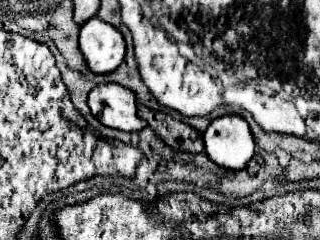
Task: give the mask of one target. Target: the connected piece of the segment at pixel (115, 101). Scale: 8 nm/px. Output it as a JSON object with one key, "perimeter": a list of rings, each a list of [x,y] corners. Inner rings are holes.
{"perimeter":[[[119,83],[95,85],[87,95],[87,105],[91,113],[107,127],[119,131],[141,131],[147,127],[147,121],[137,115],[133,91],[121,87]]]}

